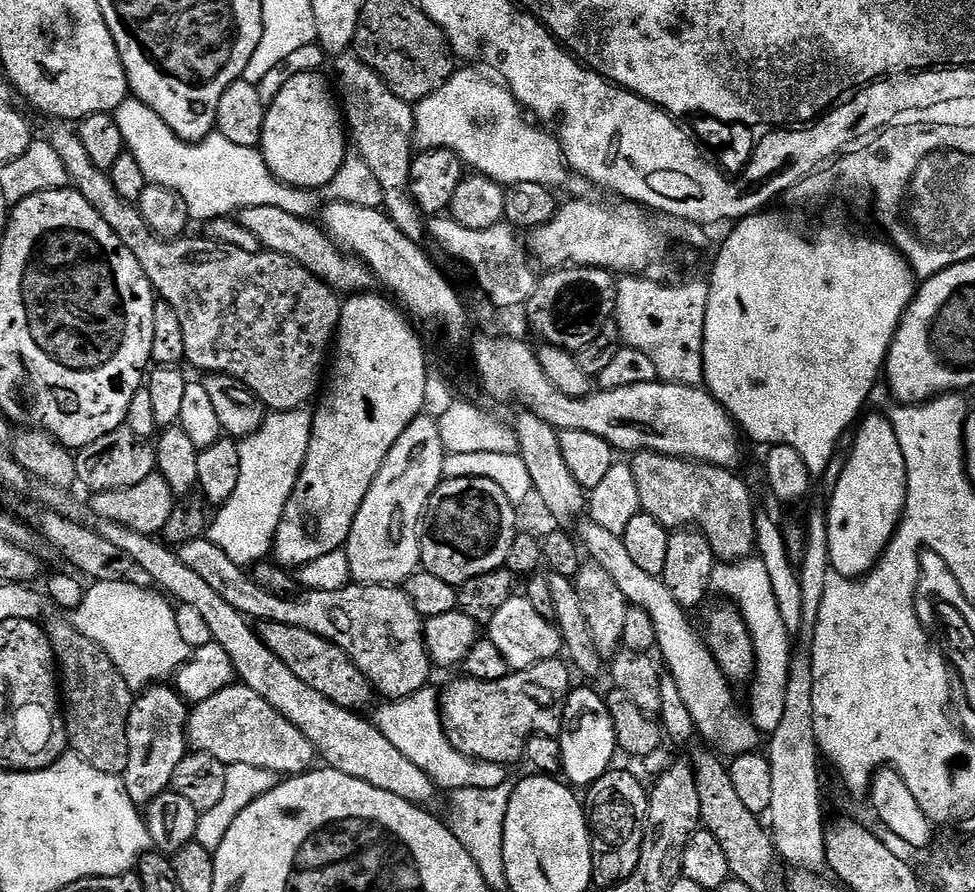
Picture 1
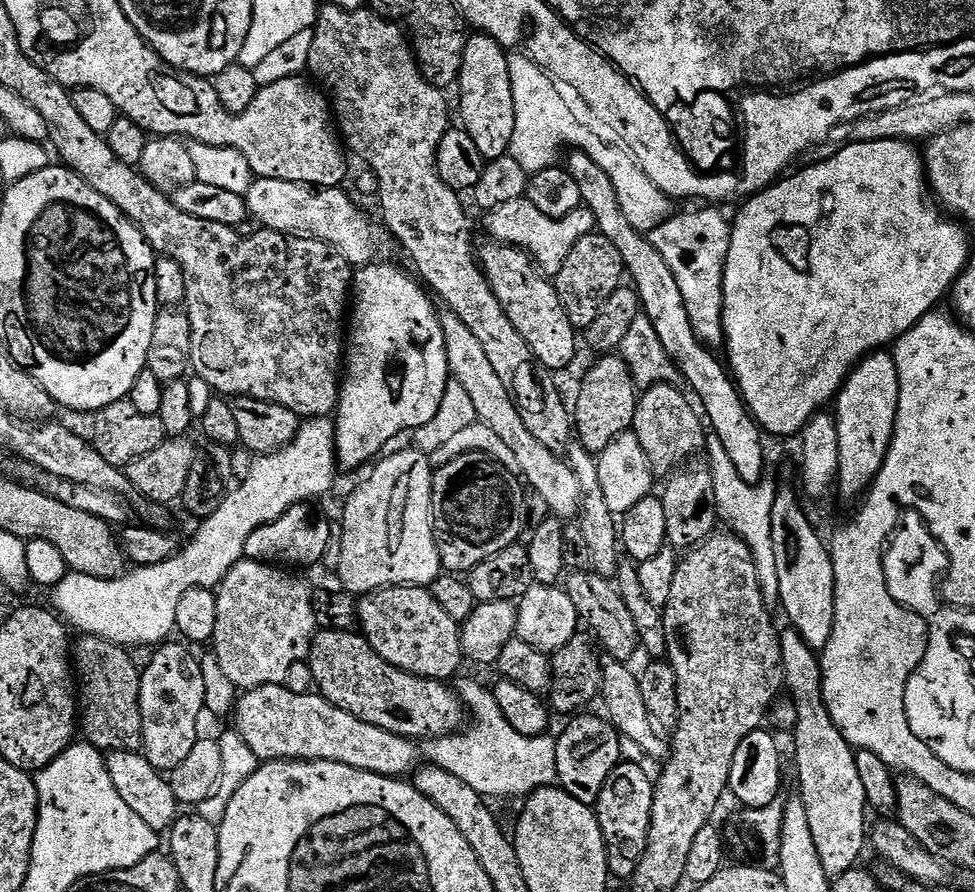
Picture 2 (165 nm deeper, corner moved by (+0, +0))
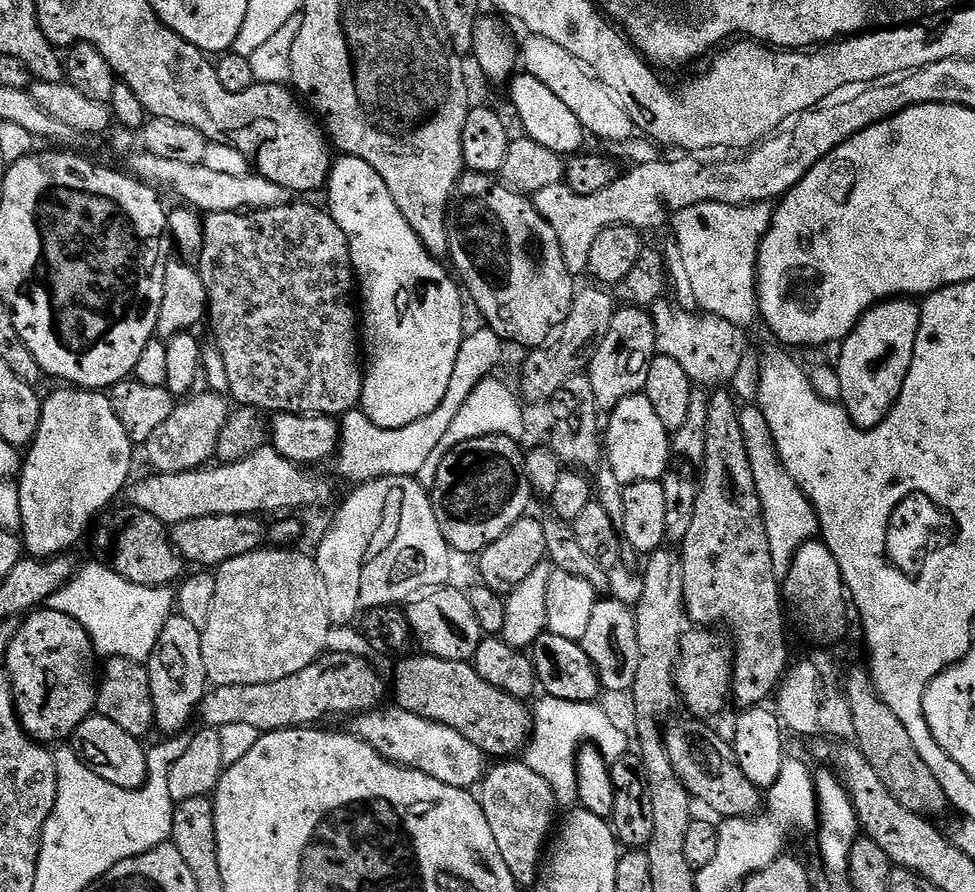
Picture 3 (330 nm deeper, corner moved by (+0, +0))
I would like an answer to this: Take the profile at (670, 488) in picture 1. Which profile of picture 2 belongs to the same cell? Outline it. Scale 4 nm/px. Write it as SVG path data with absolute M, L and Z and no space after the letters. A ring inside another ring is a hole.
M675 383L655 385L648 391L641 391L636 401L636 413L634 414L631 431L635 432L638 442L642 442L642 450L646 450L646 458L650 458L650 466L657 477L664 475L664 477L667 477L669 474L675 473L681 467L680 460L689 459L688 461L691 461L693 459L691 456L705 447L705 421L698 411L697 405L691 400L692 405L679 392L678 388Z

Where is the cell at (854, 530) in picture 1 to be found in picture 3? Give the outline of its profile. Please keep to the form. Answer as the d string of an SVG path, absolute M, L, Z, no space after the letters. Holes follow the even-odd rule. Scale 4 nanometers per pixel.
M893 298L882 304L875 304L864 317L858 321L849 336L844 337L840 348L840 361L834 364L838 382L842 382L839 403L848 413L857 428L877 428L890 414L896 399L902 394L906 374L910 374L910 362L914 358L914 342L918 342L920 325L920 304L912 298Z

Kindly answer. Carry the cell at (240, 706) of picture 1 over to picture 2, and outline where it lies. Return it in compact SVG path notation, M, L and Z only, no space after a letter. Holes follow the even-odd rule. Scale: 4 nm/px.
M271 684L270 686L249 688L237 699L234 709L234 719L236 718L234 731L242 738L242 742L246 742L246 746L250 746L250 750L254 750L257 761L325 760L326 762L342 762L342 766L354 766L358 770L376 772L380 776L393 778L407 777L421 763L422 752L415 739L390 734L390 730L382 730L378 726L370 726L370 722L362 722L358 718L354 718L354 714L346 714L346 710L334 706L325 696L309 692L291 692L284 684Z

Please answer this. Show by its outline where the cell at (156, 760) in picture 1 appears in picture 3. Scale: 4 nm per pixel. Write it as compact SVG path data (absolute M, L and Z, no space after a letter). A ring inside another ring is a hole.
M179 614L168 617L166 626L162 626L162 634L158 634L158 642L154 646L152 656L146 661L150 678L150 694L152 709L156 715L154 724L157 729L168 732L164 734L180 734L185 731L188 719L197 713L205 692L210 685L206 674L206 662L202 662L201 629L194 627Z

